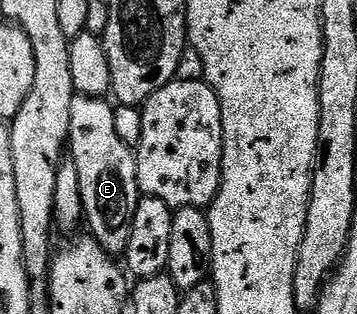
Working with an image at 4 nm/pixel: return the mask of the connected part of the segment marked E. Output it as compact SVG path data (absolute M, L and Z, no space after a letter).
M74 94L67 151L73 154L70 156L75 169L79 169L79 189L83 193L88 234L108 255L124 256L139 198L137 156L134 148L123 145L119 133L115 133L115 107L108 98Z

